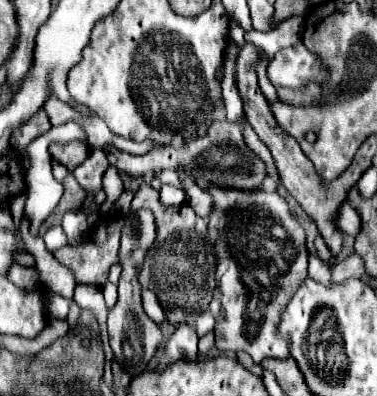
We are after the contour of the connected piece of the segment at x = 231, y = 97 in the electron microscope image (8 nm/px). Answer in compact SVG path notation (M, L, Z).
M233 43L225 49L225 77L221 81L221 93L223 93L223 105L227 111L229 121L239 121L243 115L243 101L235 87L235 57L239 47Z

